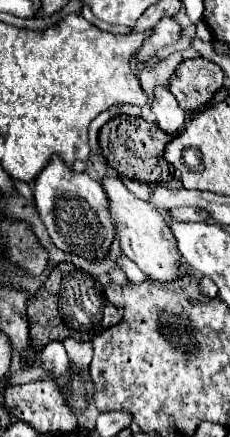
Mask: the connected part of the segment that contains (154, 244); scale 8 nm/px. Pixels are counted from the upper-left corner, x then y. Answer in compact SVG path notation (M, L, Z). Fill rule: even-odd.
M103 177L101 187L105 187L105 193L109 199L109 213L111 213L111 221L115 225L123 255L127 255L133 263L137 263L137 267L151 279L171 281L171 279L185 275L187 265L183 263L183 257L177 251L175 237L169 231L169 225L165 223L161 213L155 207L151 207L147 201L137 199L123 185L119 177Z

